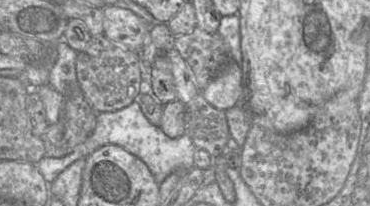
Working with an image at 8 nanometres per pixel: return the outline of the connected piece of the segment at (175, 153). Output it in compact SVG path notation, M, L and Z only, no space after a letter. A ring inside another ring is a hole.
M133 101L129 106L118 111L99 113L96 127L86 141L77 145L70 154L64 157L52 158L45 155L35 166L45 181L51 184L72 163L78 159L86 159L104 145L120 146L141 159L159 185L174 171L189 171L195 167L194 155L197 148L189 135L185 132L178 138L168 137L159 127L149 122L138 101Z

